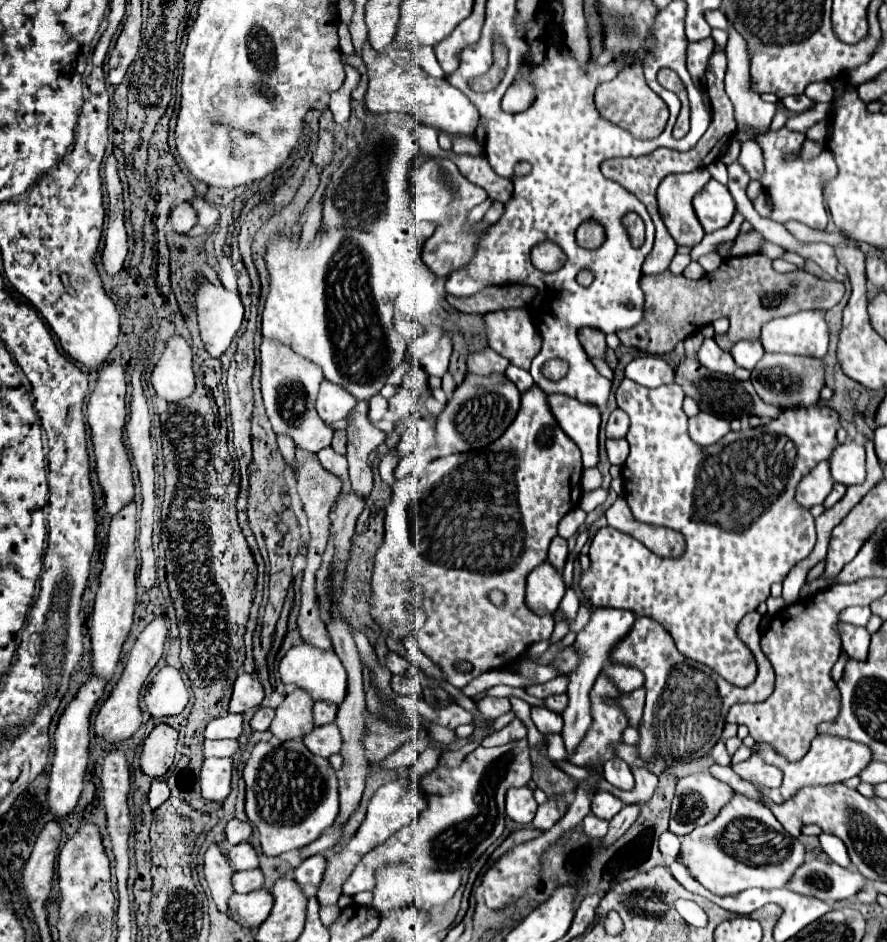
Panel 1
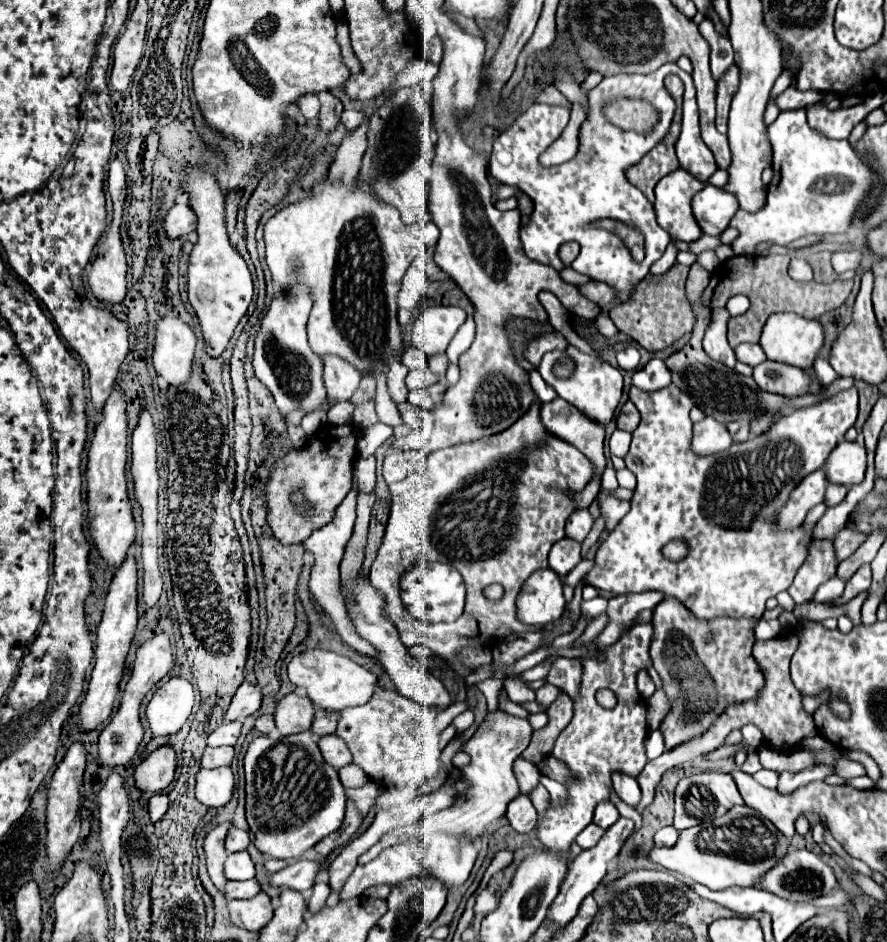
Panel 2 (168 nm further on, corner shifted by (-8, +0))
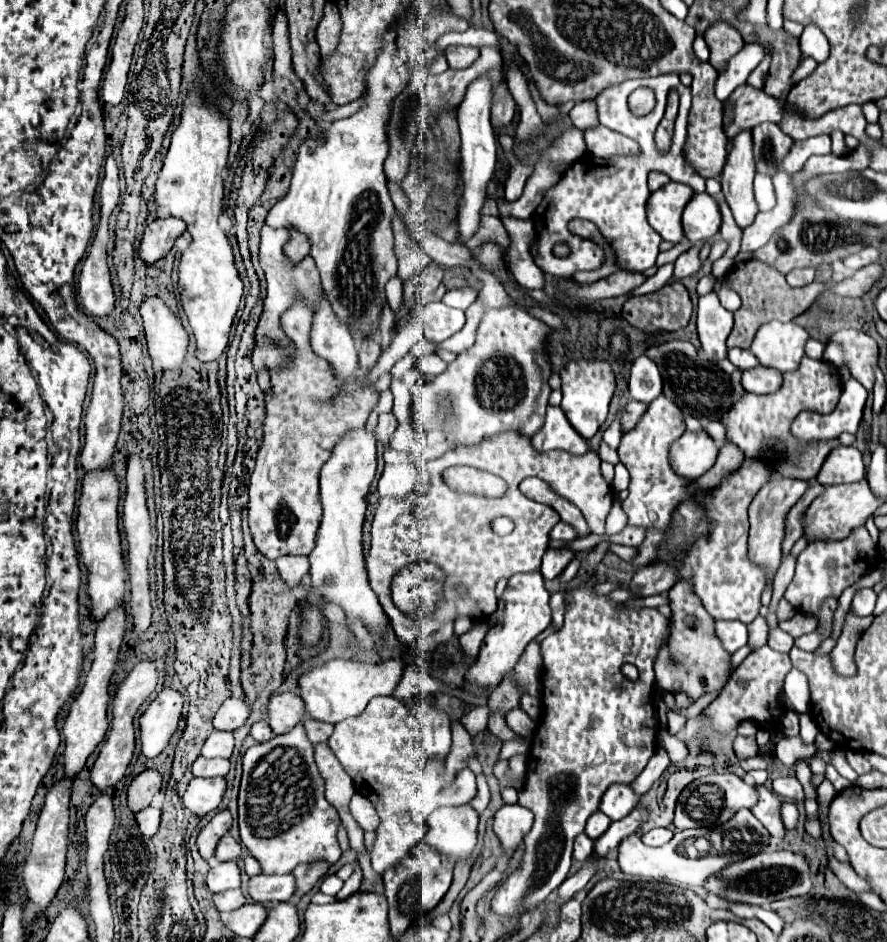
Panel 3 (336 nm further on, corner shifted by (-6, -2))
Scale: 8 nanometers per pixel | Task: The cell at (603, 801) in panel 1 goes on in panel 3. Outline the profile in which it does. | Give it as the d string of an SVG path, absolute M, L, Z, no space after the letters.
M596 811L590 819L588 819L588 823L586 823L586 835L592 839L592 841L596 841L608 827L610 827L610 819L602 813L602 811Z

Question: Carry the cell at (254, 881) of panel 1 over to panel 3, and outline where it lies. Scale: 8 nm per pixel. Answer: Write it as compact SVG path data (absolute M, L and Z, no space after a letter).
M232 889L232 891L222 891L222 893L216 893L212 897L216 909L222 913L222 911L234 911L238 907L242 907L246 903L244 895L240 889Z

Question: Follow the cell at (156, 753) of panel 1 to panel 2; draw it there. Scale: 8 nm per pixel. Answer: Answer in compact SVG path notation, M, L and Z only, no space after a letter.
M162 745L152 751L134 771L136 787L150 793L166 789L176 773L176 751L170 745Z

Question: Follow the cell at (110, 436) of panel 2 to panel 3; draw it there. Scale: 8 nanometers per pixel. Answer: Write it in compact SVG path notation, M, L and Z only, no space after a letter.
M112 469L86 473L76 517L78 553L88 571L88 595L92 599L90 619L100 623L112 609L122 605L124 599L124 559L118 531L118 481Z

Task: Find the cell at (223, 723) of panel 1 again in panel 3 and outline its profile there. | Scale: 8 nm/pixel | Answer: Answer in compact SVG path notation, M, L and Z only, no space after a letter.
M212 731L210 737L206 739L202 747L202 757L214 759L214 757L224 757L228 759L234 749L234 737L232 733L222 733L222 731Z

